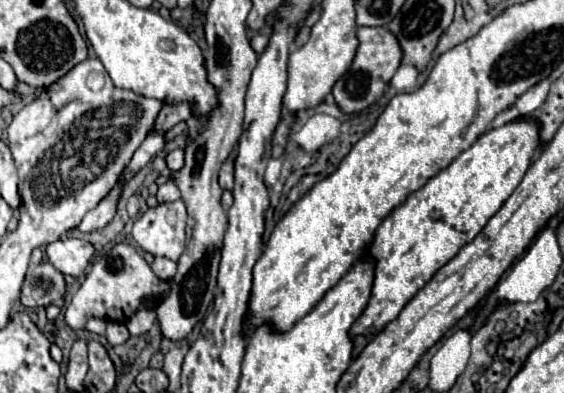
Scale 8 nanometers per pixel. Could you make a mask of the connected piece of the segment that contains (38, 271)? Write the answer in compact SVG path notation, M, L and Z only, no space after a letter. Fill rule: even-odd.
M47 261L39 263L25 277L21 289L21 305L23 307L49 307L57 299L65 295L63 275Z

